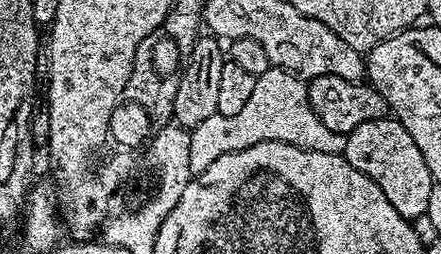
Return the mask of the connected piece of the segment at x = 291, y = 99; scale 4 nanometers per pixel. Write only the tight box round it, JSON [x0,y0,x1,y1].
[191,67,347,175]

